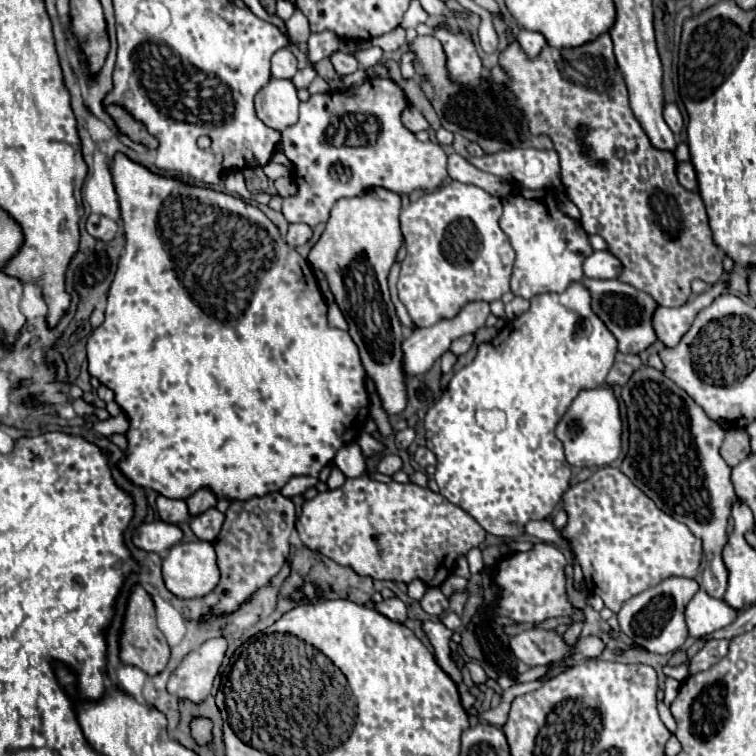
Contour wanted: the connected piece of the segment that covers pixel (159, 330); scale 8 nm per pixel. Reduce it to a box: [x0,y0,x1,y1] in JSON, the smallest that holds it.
[87,153,369,501]

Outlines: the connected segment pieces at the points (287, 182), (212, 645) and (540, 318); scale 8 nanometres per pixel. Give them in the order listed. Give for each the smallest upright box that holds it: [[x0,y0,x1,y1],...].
[[275,177,297,197],[167,637,225,703],[423,283,617,537]]

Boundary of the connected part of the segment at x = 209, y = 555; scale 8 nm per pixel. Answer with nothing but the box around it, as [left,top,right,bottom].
[163,541,219,599]

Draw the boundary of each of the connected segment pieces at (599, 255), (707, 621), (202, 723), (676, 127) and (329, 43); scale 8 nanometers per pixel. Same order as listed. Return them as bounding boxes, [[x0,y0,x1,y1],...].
[[583,251,621,279],[685,589,737,637],[191,717,213,747],[663,103,683,133],[307,31,339,63]]

